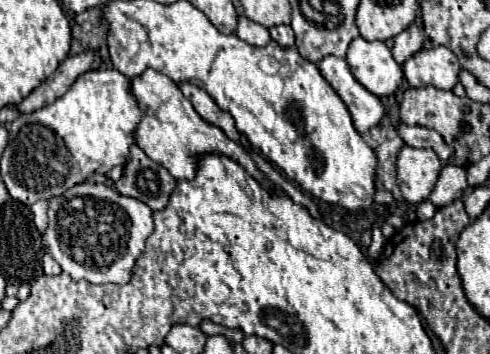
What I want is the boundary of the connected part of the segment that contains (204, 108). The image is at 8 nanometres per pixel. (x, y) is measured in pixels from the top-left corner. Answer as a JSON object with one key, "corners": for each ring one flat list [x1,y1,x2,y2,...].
{"corners":[[180,83,180,91,182,91,184,97,194,105,194,109,198,111,198,115,200,115,202,119,206,119,208,123,220,127,230,139,234,139,234,141,240,139,240,133,238,133,238,129,234,127,232,115,226,113,226,111,222,111,204,89,194,87,192,83]]}

